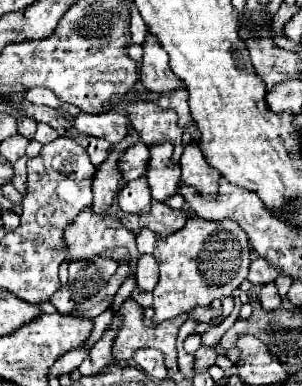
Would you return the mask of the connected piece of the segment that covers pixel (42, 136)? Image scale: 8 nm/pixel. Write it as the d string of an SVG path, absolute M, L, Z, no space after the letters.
M38 124L36 132L32 134L32 140L40 142L40 144L48 144L48 142L52 142L52 140L56 140L56 138L58 138L58 134L56 134L54 128L50 128L48 124Z

